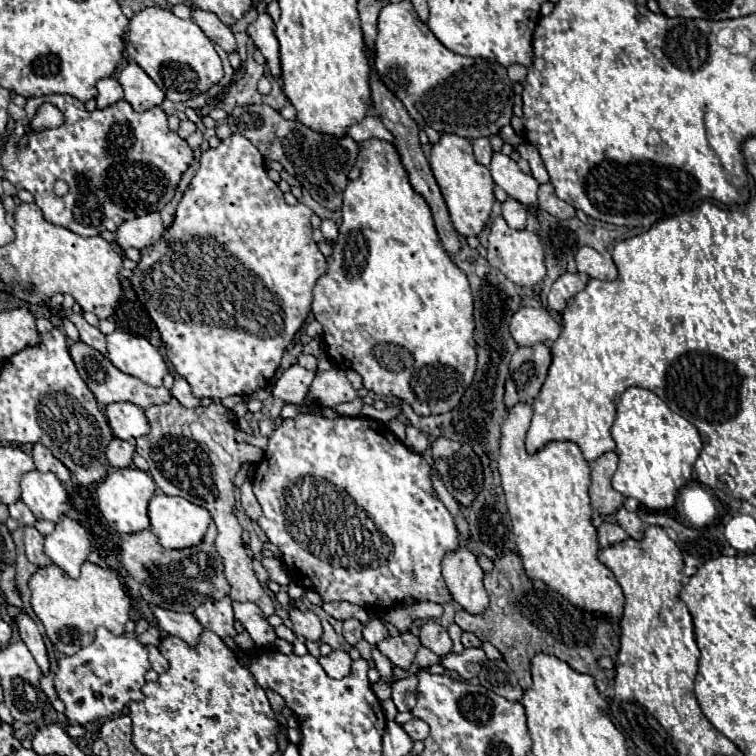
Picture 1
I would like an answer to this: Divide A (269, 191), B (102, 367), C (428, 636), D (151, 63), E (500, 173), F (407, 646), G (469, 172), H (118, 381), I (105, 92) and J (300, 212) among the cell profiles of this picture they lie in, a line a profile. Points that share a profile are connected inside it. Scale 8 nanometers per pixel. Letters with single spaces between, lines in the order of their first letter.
A J
B H
C
D
E
F
G
I

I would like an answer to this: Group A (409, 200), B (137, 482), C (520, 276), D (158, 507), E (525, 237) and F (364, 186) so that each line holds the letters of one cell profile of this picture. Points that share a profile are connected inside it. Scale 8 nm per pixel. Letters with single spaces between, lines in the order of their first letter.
A F
B
C E
D

